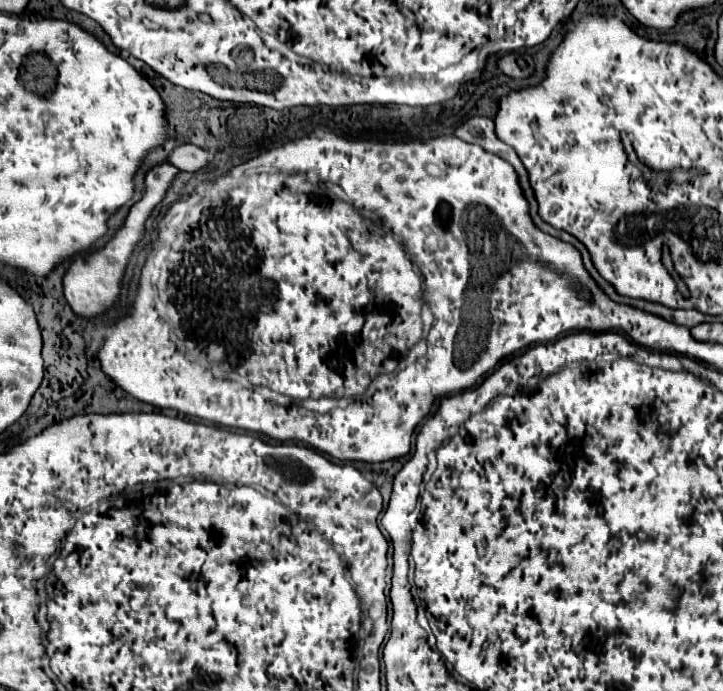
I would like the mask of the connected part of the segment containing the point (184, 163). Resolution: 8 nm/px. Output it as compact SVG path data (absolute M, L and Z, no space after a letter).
M181 144L169 156L169 162L183 172L199 172L211 162L211 154L195 144Z

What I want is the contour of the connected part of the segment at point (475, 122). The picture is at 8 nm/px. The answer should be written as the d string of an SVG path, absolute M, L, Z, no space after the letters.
M475 116L471 120L467 120L465 124L461 124L457 130L455 130L455 136L465 140L465 142L471 142L471 144L479 144L481 148L485 148L487 152L493 152L497 154L499 158L507 160L517 172L519 172L519 180L523 186L531 186L529 184L529 174L523 166L523 162L519 160L517 152L505 144L503 140L499 140L499 136L495 134L495 122L491 118L483 118L483 116Z

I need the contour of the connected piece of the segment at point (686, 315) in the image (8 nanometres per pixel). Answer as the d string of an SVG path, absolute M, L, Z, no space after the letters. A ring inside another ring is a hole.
M673 310L673 322L693 328L697 324L701 324L701 312L699 310Z

